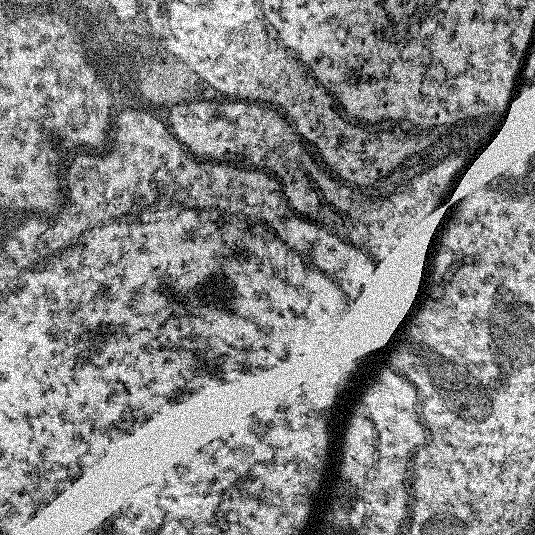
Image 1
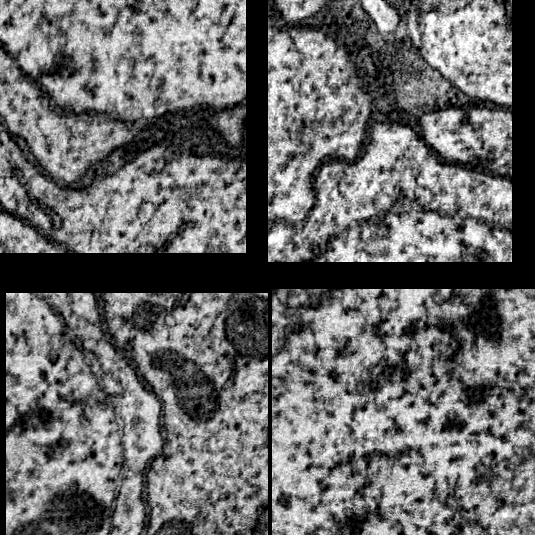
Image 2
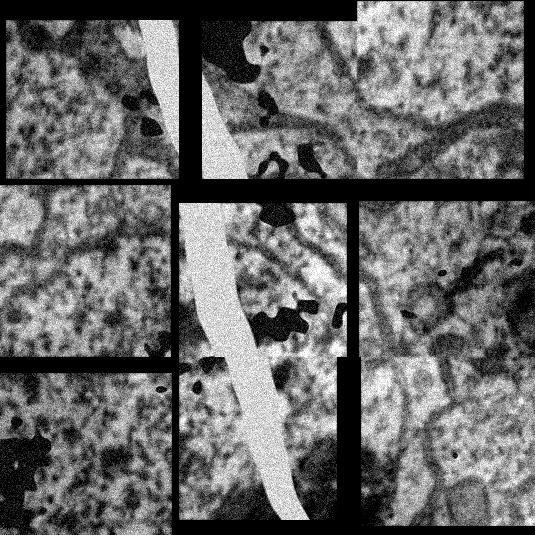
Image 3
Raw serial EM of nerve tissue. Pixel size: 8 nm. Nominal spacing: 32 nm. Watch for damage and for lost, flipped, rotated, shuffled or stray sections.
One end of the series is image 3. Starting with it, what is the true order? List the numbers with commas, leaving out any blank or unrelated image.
3, 2, 1

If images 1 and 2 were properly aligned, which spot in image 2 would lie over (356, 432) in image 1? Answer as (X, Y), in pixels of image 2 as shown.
(110, 454)

